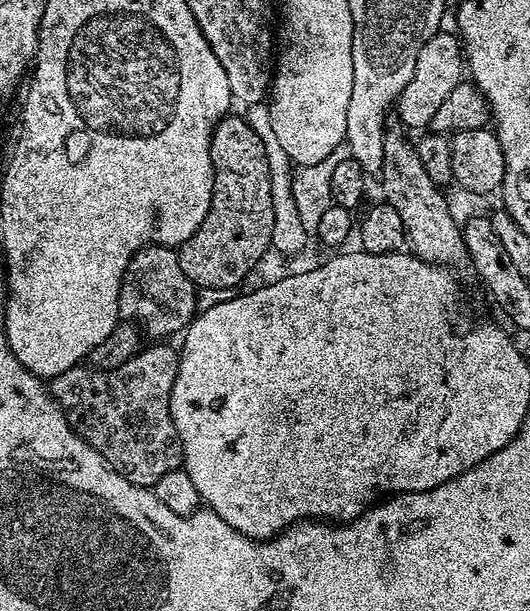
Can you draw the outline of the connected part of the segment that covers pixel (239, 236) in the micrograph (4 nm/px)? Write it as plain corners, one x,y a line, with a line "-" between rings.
229,113
214,128
210,140
212,199
202,224
178,247
182,272
201,291
236,286
270,250
274,209
270,194
270,168
266,148
247,117

